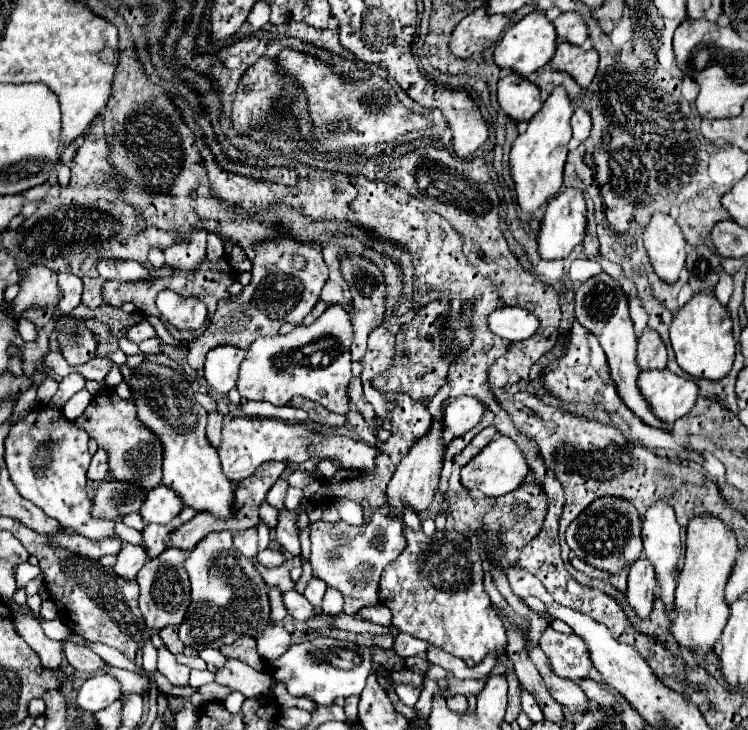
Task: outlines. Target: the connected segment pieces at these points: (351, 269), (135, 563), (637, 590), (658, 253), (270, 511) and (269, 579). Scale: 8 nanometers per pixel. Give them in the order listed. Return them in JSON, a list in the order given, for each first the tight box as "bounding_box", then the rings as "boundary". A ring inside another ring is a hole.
[{"bounding_box":[341,258,385,362],"boundary":[[[353,258],[353,260],[345,260],[341,262],[341,270],[343,270],[343,278],[347,280],[351,294],[353,294],[353,302],[355,302],[355,314],[351,314],[351,322],[353,322],[353,344],[351,344],[351,358],[353,362],[363,360],[365,352],[367,352],[367,336],[373,330],[375,324],[379,324],[383,320],[383,298],[385,298],[385,278],[379,272],[379,268],[363,258]]]},{"bounding_box":[113,544,147,580],"boundary":[[[125,544],[121,548],[121,552],[117,554],[117,562],[115,562],[113,570],[117,576],[121,576],[125,580],[135,580],[137,572],[143,568],[145,562],[147,562],[147,552],[143,552],[143,546]]]},{"bounding_box":[625,558,655,620],"boundary":[[[639,558],[629,568],[625,598],[641,620],[651,616],[653,602],[655,602],[655,570],[651,568],[651,564],[647,564],[647,560]]]},{"bounding_box":[643,214,687,284],"boundary":[[[653,214],[643,232],[643,240],[651,266],[659,280],[665,284],[677,282],[687,258],[687,244],[677,222],[667,214]]]},{"bounding_box":[261,500,279,528],"boundary":[[[265,500],[265,502],[261,504],[261,520],[267,522],[267,524],[273,528],[273,526],[277,524],[277,518],[279,518],[279,510]]]},{"bounding_box":[261,566,295,590],"boundary":[[[277,566],[277,568],[261,568],[261,574],[263,574],[263,580],[267,586],[279,586],[281,590],[291,590],[295,588],[295,582],[291,580],[289,572],[283,570],[283,566]]]}]

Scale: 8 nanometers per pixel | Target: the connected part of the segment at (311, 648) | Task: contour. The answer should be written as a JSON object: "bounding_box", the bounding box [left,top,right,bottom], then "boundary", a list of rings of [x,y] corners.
{"bounding_box":[265,636,373,706],"boundary":[[[325,636],[313,638],[313,642],[291,644],[285,654],[275,660],[265,660],[271,676],[285,684],[291,696],[303,696],[315,700],[319,706],[335,704],[335,698],[349,698],[361,694],[365,688],[367,672],[373,668],[371,652],[367,646],[357,646],[353,642],[341,642]]]}

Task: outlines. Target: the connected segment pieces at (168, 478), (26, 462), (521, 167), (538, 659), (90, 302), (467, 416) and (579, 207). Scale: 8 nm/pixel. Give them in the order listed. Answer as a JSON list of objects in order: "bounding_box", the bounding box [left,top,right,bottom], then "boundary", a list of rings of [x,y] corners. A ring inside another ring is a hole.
[{"bounding_box":[129,364,235,518],"boundary":[[[141,364],[137,370],[133,370],[133,378],[129,380],[131,384],[131,392],[133,392],[133,400],[139,408],[139,418],[143,420],[143,424],[147,424],[147,428],[151,428],[159,440],[163,440],[163,450],[165,450],[165,458],[163,458],[163,484],[167,488],[171,488],[185,506],[197,510],[197,512],[209,512],[211,516],[219,516],[219,518],[231,518],[235,514],[235,492],[233,492],[233,484],[231,480],[227,480],[227,476],[221,470],[221,460],[217,456],[217,450],[211,448],[211,444],[205,438],[205,426],[207,426],[207,410],[195,402],[193,398],[193,388],[191,384],[177,374],[171,368],[165,366],[157,366],[157,364]]]},{"bounding_box":[5,404,117,542],"boundary":[[[39,404],[27,414],[27,418],[11,426],[5,440],[5,462],[11,482],[23,498],[55,518],[65,530],[81,534],[91,542],[101,542],[105,538],[117,538],[117,534],[115,520],[93,516],[93,504],[85,492],[85,472],[91,462],[87,440],[87,432],[69,422],[61,410]]]},{"bounding_box":[509,88,573,214],"boundary":[[[557,88],[541,106],[541,110],[531,118],[525,134],[517,136],[509,152],[509,168],[515,184],[517,204],[525,214],[535,214],[551,196],[555,196],[563,182],[563,164],[567,158],[567,144],[571,140],[569,118],[573,108],[563,88]]]},{"bounding_box":[527,642,589,714],"boundary":[[[527,642],[527,650],[531,660],[535,662],[547,690],[551,692],[551,696],[559,702],[565,704],[569,708],[571,714],[583,714],[589,710],[589,698],[585,696],[585,692],[571,680],[561,680],[559,676],[555,676],[551,672],[551,664],[547,660],[547,656],[543,656],[543,650],[533,646],[531,642]]]},{"bounding_box":[81,278,105,310],"boundary":[[[83,278],[81,304],[85,304],[91,310],[101,306],[103,304],[103,300],[101,300],[101,286],[103,286],[103,282],[105,282],[103,278]]]},{"bounding_box":[441,396,483,438],"boundary":[[[469,396],[457,398],[443,408],[443,414],[441,414],[443,432],[451,434],[453,438],[459,438],[479,422],[481,414],[483,414],[483,404],[479,404],[479,400]]]},{"bounding_box":[537,188,585,260],"boundary":[[[569,188],[557,194],[549,204],[537,236],[543,260],[567,258],[585,236],[585,200],[581,190]]]}]

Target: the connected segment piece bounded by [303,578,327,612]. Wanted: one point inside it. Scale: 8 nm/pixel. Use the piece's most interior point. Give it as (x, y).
(314, 592)

